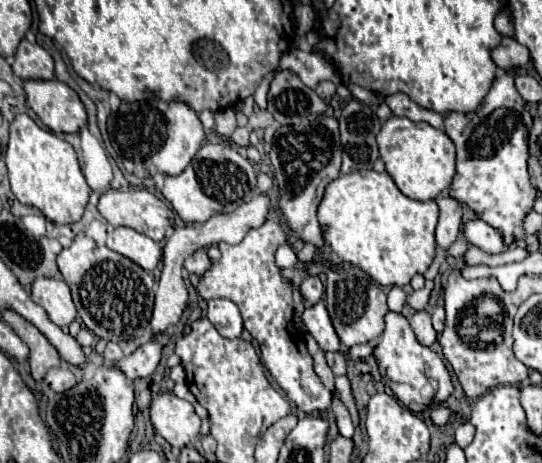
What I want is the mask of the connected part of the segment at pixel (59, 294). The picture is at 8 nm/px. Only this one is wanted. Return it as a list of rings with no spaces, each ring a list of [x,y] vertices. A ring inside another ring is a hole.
[[[40,276],[32,282],[30,296],[48,312],[50,320],[58,326],[68,326],[76,318],[76,306],[70,298],[70,288],[64,280]]]

